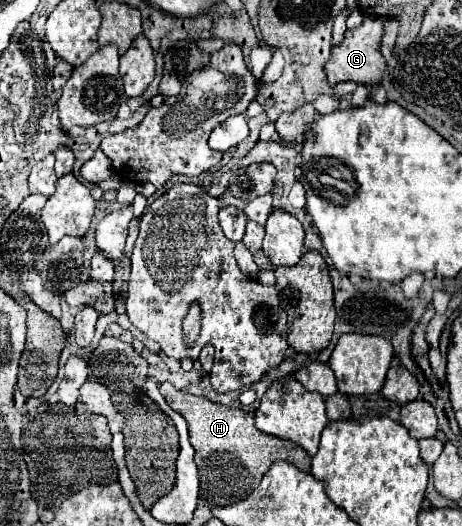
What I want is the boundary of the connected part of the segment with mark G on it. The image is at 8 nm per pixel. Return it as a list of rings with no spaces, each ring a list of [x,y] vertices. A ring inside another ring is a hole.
[[[364,16],[364,22],[356,30],[346,30],[344,42],[332,48],[332,56],[324,66],[328,84],[334,86],[336,82],[352,80],[356,84],[376,86],[382,80],[382,74],[386,72],[386,60],[380,52],[382,34],[384,34],[384,18],[372,18],[372,16]]]

